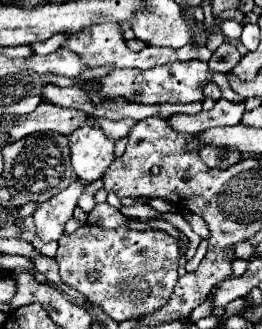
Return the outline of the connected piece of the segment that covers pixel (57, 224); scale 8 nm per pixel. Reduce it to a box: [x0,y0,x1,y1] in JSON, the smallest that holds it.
[34,180,90,242]

